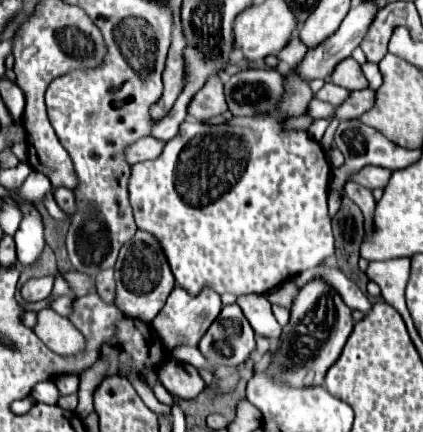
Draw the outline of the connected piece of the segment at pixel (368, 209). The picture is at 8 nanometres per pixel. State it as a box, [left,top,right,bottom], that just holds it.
[344,182,376,236]

